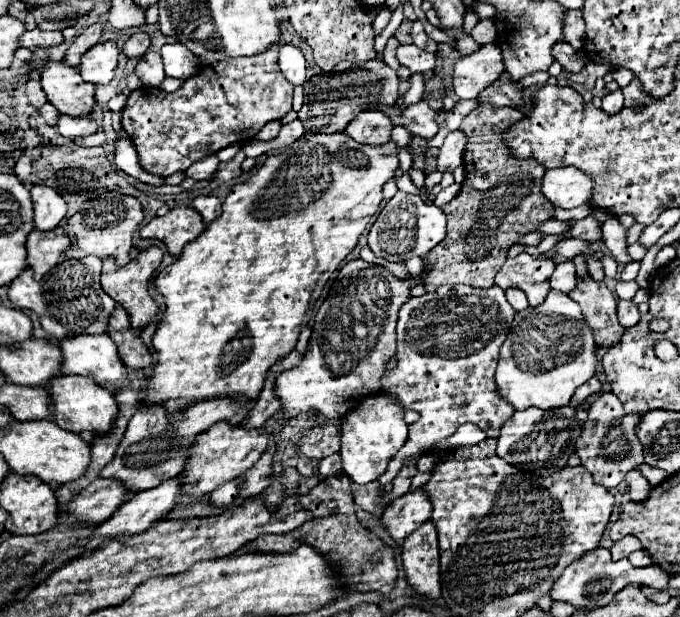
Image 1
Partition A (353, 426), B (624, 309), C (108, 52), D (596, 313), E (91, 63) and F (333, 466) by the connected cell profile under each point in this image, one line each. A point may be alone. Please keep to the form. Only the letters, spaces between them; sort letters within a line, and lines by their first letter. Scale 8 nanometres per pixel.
A
B
C E
D
F

